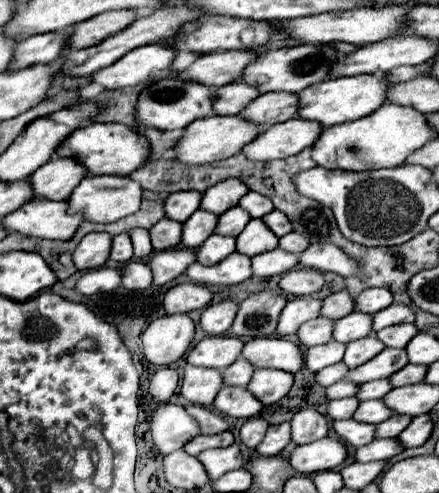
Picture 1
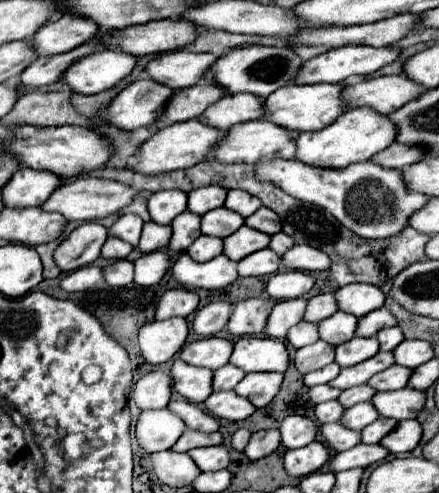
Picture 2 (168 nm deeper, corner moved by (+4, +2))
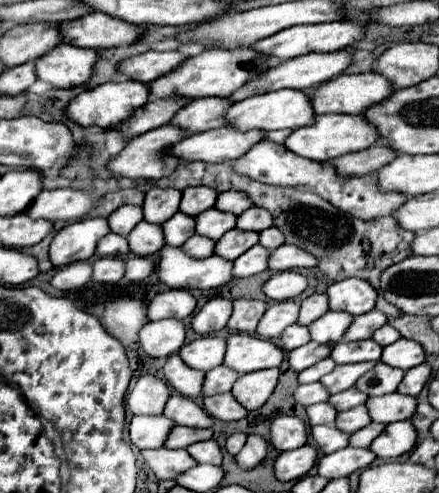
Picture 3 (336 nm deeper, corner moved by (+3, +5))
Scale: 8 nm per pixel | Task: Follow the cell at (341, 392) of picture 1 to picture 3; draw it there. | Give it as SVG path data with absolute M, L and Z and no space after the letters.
M310 383L310 385L298 385L294 391L294 399L296 403L300 403L302 407L314 405L314 403L322 403L328 401L328 391L324 389L322 383Z

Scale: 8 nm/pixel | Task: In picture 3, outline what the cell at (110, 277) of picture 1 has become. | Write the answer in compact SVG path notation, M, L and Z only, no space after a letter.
M78 261L78 263L70 263L70 265L62 267L62 269L58 269L50 283L52 283L52 287L56 287L60 291L68 291L68 289L82 287L90 277L92 277L90 263Z

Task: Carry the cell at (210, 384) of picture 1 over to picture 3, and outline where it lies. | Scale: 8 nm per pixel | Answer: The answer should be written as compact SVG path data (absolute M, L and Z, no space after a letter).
M176 353L166 359L162 371L164 371L166 381L178 393L182 393L186 397L198 397L200 395L202 383L204 383L204 373L188 367L188 365L184 365L184 361Z

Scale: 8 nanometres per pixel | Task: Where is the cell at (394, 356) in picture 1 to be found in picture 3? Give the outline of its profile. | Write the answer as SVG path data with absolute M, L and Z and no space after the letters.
M352 363L352 365L336 365L334 371L330 371L328 375L324 375L320 379L320 383L328 389L330 395L340 393L344 389L354 387L354 383L360 379L360 375L364 375L364 371L368 371L370 367L374 367L374 363Z

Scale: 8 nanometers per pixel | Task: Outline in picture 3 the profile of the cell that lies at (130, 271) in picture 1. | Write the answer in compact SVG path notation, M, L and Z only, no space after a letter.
M102 257L92 263L92 279L100 283L116 283L124 277L124 261L116 257Z

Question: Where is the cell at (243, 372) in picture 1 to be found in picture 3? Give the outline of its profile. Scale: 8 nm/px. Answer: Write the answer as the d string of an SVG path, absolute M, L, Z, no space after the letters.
M220 365L206 373L202 395L206 397L206 395L216 395L216 393L228 393L236 379L238 379L236 371L228 371L228 367Z

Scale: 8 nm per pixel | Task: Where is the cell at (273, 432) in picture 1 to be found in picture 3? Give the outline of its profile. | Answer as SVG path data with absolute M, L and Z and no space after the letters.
M250 435L246 445L242 447L242 451L236 455L236 463L242 469L250 471L250 469L254 469L266 457L266 449L268 449L268 441L264 441L258 435Z

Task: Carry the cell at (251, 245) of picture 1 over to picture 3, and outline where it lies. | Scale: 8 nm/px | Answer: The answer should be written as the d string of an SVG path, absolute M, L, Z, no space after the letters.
M230 229L228 233L224 233L224 237L220 237L216 241L214 253L220 255L222 259L234 261L238 259L242 253L246 253L252 245L258 243L258 233L250 233L250 231L240 231L240 229Z

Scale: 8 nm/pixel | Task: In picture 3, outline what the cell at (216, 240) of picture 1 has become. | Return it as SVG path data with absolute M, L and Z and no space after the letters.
M192 235L182 245L182 249L190 257L210 257L210 255L214 255L214 241L210 241L208 237L202 237L202 235Z

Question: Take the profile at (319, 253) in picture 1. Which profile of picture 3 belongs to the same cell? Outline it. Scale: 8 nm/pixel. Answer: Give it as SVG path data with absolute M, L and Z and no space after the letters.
M284 243L270 253L268 259L270 271L288 271L288 269L302 269L302 267L316 267L316 257L300 251L300 247Z

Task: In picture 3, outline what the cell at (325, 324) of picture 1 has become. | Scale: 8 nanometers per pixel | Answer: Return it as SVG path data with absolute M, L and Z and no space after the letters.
M294 323L292 327L286 327L282 333L282 343L284 343L284 351L292 351L296 347L300 347L302 343L310 341L310 331L308 327L302 327L298 323Z

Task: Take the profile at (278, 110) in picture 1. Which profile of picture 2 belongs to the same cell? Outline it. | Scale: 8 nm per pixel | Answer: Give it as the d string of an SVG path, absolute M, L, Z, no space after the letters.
M227 94L221 102L207 108L201 122L207 122L219 130L229 130L235 124L261 120L263 118L263 102L255 94Z

